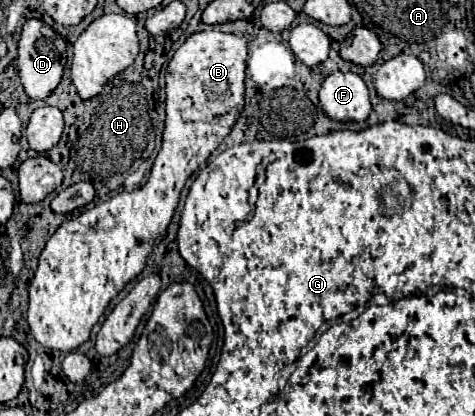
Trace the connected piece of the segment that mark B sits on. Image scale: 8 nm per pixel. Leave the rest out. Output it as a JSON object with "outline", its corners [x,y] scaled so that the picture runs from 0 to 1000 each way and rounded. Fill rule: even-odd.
{"outline":[[[427,72],[402,82],[385,111],[368,125],[352,159],[352,284],[343,317],[343,351],[326,380],[318,423],[309,442],[280,462],[255,462],[242,476],[213,486],[166,519],[137,529],[120,558],[95,587],[82,615],[82,644],[61,688],[61,750],[57,774],[69,813],[95,837],[116,837],[149,846],[187,817],[196,784],[217,760],[217,745],[246,712],[259,688],[280,673],[301,644],[305,625],[322,601],[326,572],[352,553],[368,500],[377,490],[381,457],[394,428],[440,380],[440,370],[469,341],[486,317],[503,264],[512,264],[516,226],[516,144],[520,144],[520,96],[499,82],[474,82],[461,72]]]}

